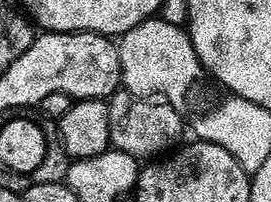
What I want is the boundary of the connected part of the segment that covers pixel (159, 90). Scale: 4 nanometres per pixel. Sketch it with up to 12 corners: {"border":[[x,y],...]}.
{"border":[[144,22],[129,82],[147,100],[191,90],[205,67],[186,29]]}

